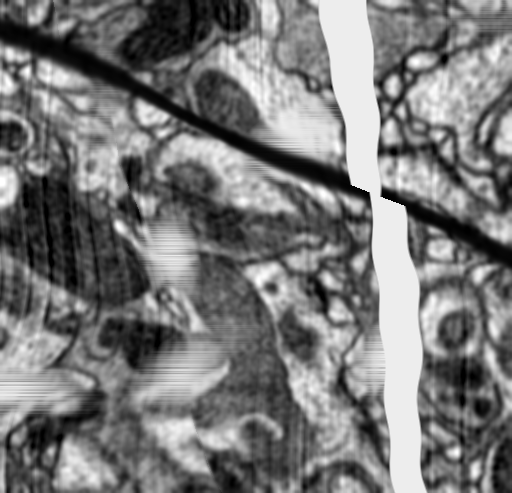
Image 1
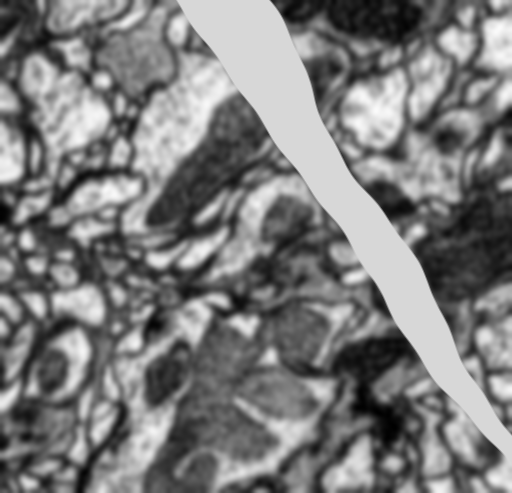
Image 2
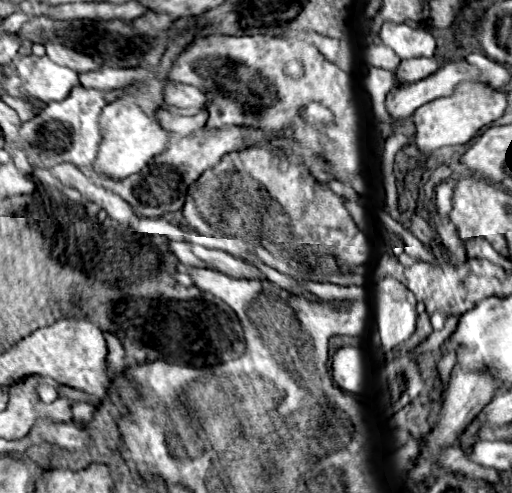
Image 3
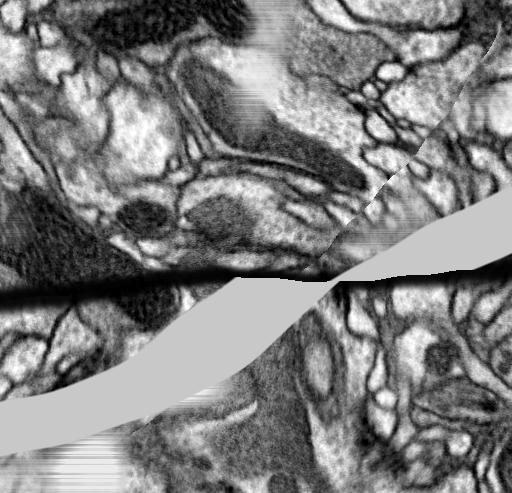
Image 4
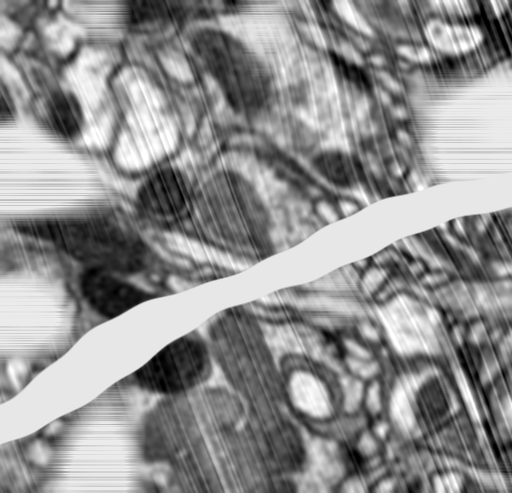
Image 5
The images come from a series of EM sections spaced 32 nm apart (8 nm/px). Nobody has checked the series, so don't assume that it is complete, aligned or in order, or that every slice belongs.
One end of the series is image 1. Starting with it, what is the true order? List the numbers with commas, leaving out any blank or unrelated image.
1, 2, 4, 5, 3

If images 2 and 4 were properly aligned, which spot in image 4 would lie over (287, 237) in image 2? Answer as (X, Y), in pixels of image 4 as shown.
(216, 230)

